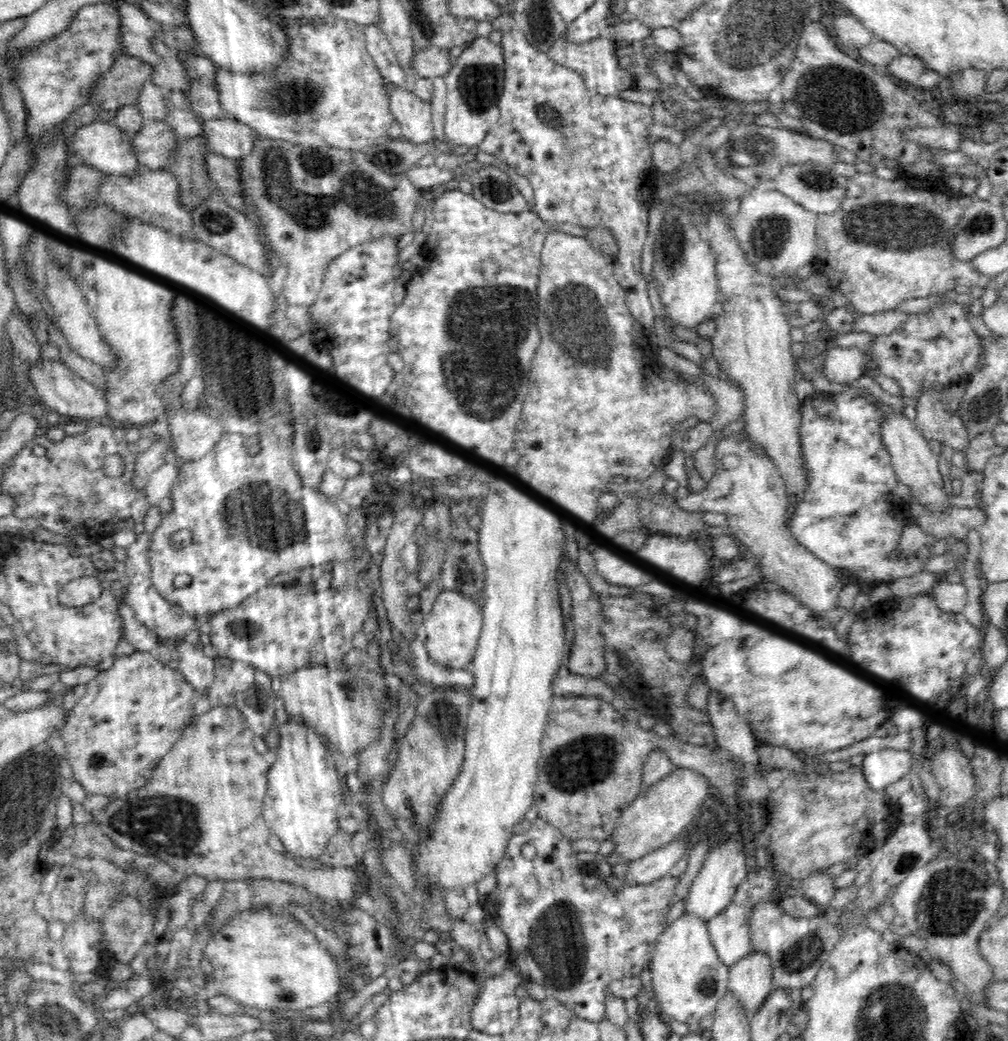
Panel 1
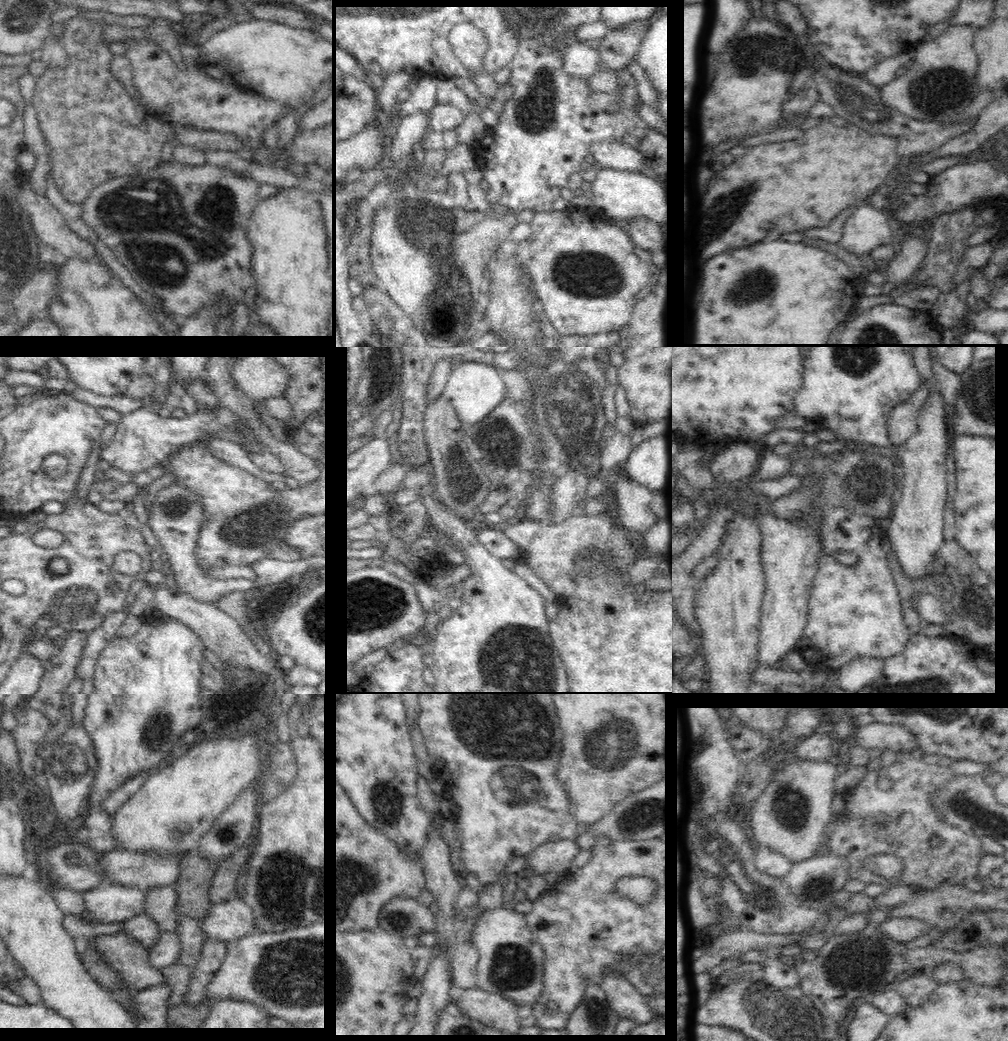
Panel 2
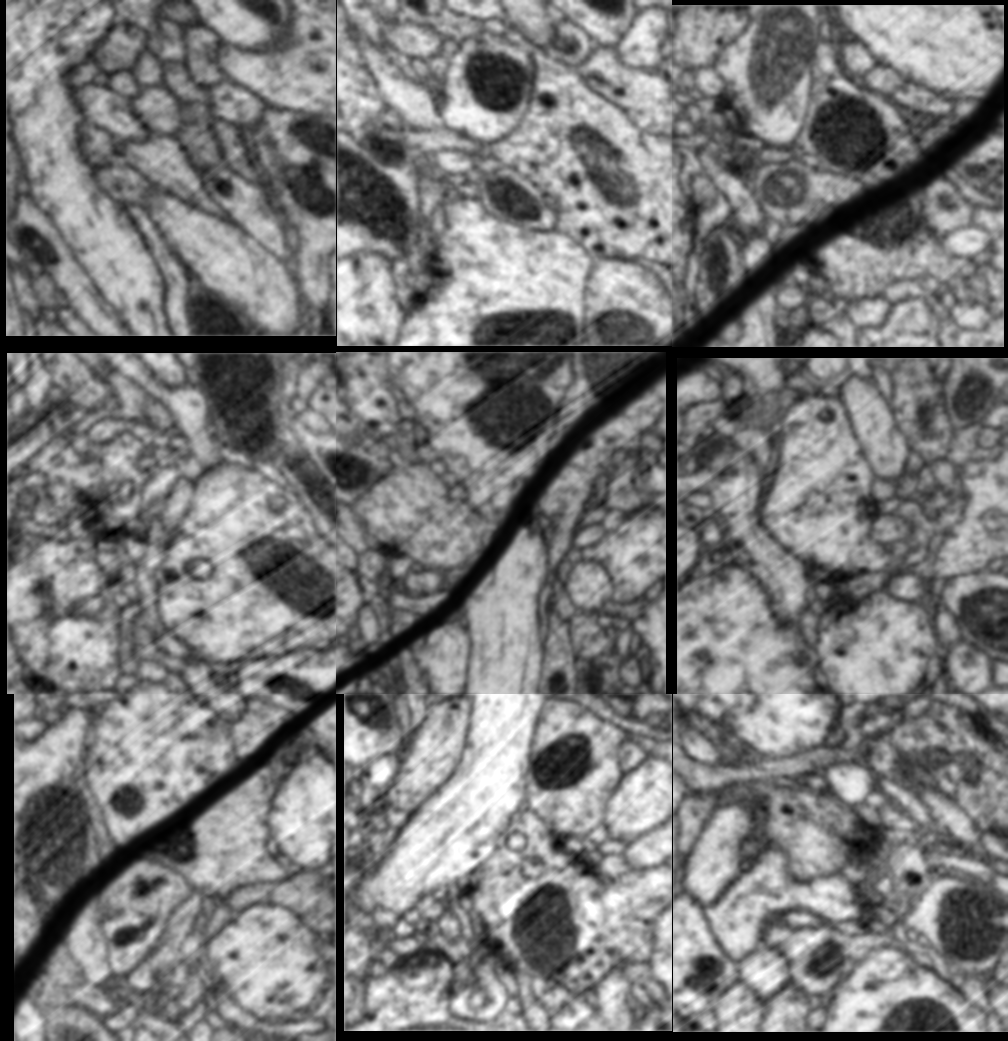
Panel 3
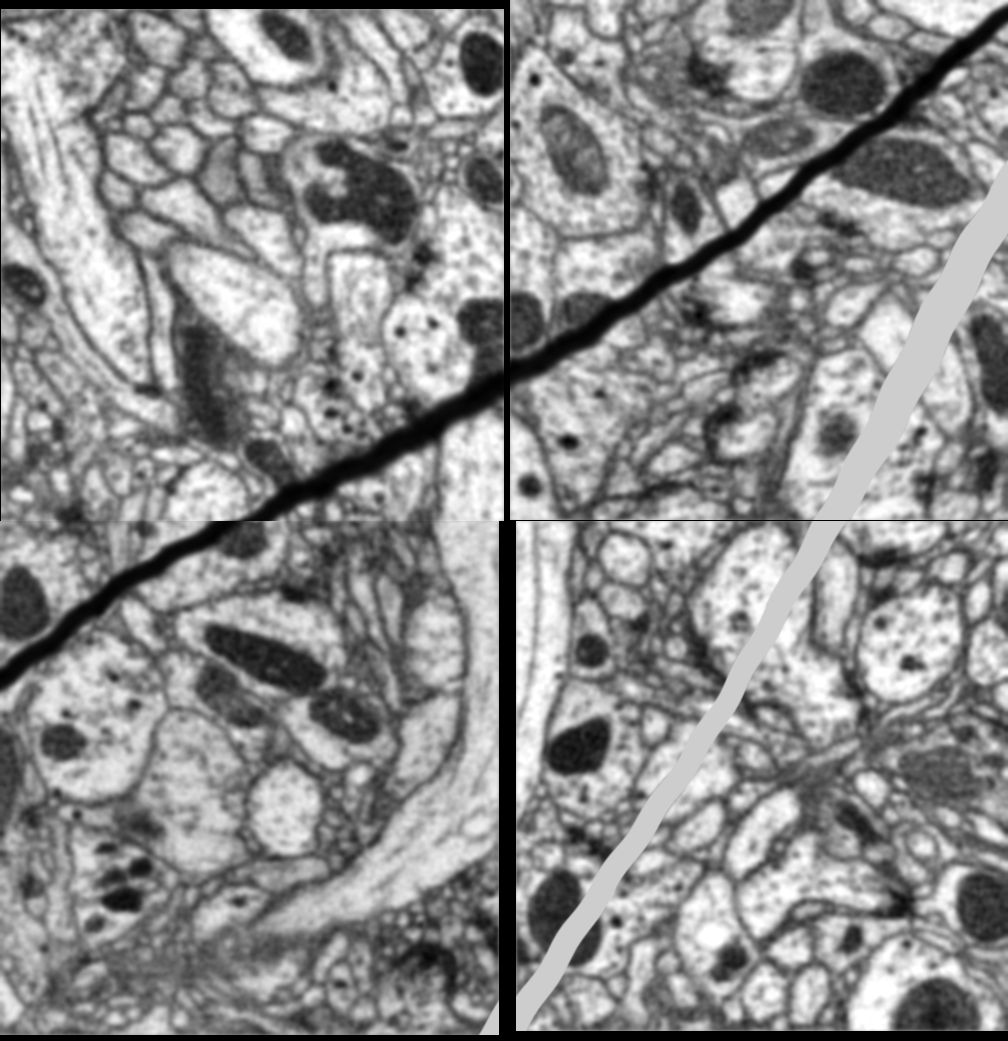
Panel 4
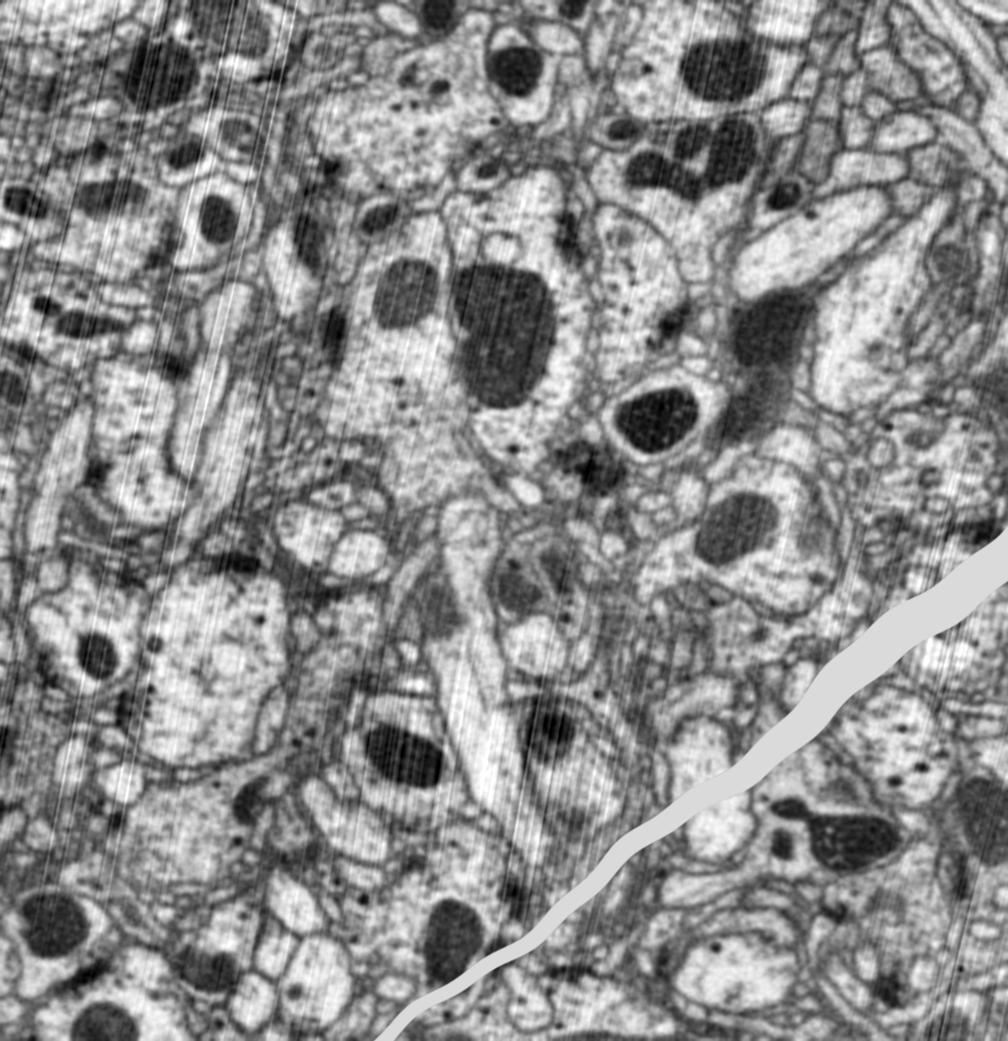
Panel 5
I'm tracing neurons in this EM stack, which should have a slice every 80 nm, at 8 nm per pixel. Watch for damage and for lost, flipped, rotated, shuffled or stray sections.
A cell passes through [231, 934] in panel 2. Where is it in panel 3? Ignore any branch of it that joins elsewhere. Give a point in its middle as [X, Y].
[231, 103]

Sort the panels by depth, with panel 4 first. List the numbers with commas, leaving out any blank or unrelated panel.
4, 3, 1, 5, 2

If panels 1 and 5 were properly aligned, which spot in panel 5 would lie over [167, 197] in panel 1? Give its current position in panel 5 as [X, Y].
[826, 177]

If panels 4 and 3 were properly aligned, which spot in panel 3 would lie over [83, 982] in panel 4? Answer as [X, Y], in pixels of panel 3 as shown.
[110, 997]

